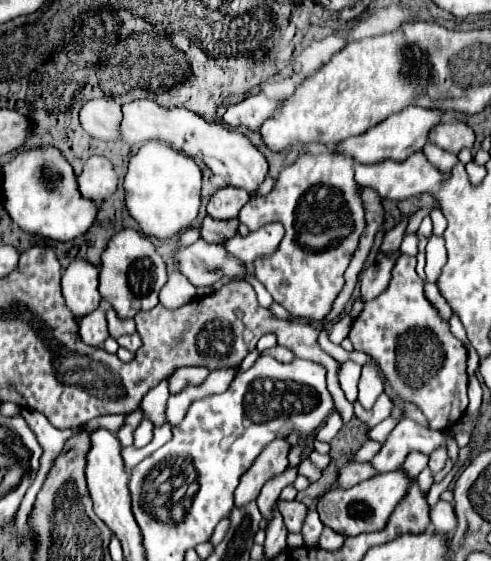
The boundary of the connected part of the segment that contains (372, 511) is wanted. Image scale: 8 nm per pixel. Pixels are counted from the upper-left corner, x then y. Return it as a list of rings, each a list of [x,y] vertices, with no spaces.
[[[402,471],[382,473],[378,477],[372,477],[370,481],[364,481],[362,485],[356,485],[354,489],[332,489],[328,491],[316,505],[316,511],[320,515],[320,521],[324,527],[344,535],[360,535],[360,533],[372,533],[382,531],[390,513],[394,511],[396,503],[406,495],[406,489],[410,487],[410,479]]]

